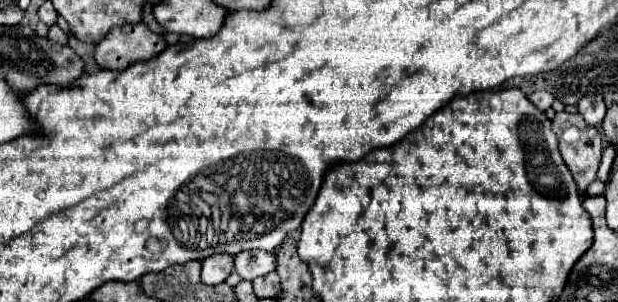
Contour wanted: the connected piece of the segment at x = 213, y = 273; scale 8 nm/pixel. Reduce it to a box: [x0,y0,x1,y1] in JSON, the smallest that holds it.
[202,254,232,284]

